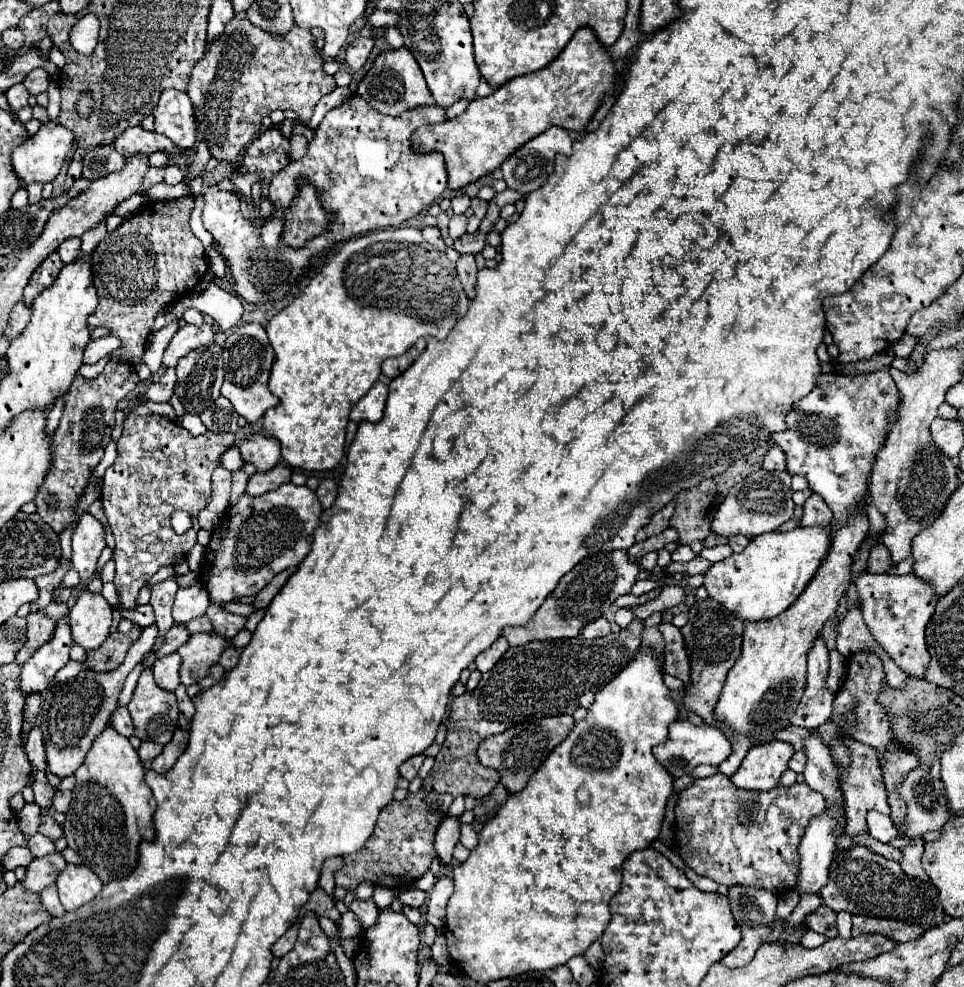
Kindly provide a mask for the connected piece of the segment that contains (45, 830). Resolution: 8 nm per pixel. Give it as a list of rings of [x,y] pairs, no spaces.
[[[41,813],[39,833],[43,833],[45,837],[49,837],[51,841],[55,841],[55,839],[59,839],[59,837],[63,835],[63,829],[61,829],[61,825],[57,825],[57,821],[55,821],[51,815],[47,815],[47,813]]]

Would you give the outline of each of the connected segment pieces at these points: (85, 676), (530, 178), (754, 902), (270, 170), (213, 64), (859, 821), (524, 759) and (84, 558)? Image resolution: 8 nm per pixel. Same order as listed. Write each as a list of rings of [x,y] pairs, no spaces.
[[[149,625],[141,629],[139,639],[127,651],[125,663],[121,663],[115,671],[83,671],[75,679],[67,679],[61,683],[51,683],[41,697],[41,711],[39,711],[39,727],[43,731],[43,743],[47,751],[47,773],[57,777],[73,775],[75,769],[83,763],[89,747],[93,745],[99,731],[105,729],[109,723],[109,715],[117,707],[117,697],[123,689],[127,673],[143,659],[143,655],[153,647],[157,639],[157,625]]]
[[[557,125],[549,127],[545,133],[537,135],[535,139],[527,141],[527,145],[519,147],[519,149],[517,149],[513,155],[509,155],[509,157],[503,161],[503,165],[501,165],[503,179],[505,179],[507,187],[509,187],[509,189],[515,189],[515,191],[519,191],[519,193],[523,193],[523,195],[529,195],[531,191],[539,189],[539,187],[547,181],[547,177],[553,173],[553,159],[555,159],[555,155],[557,155],[557,153],[569,155],[569,153],[571,153],[571,143],[573,143],[571,133],[569,133],[567,129],[563,129],[563,127],[557,127]]]
[[[735,885],[735,887],[729,887],[729,903],[731,903],[731,911],[733,911],[733,917],[735,921],[739,923],[741,927],[741,933],[743,933],[743,939],[739,941],[739,945],[727,953],[727,957],[721,961],[723,965],[727,967],[743,967],[747,965],[755,951],[759,949],[759,945],[765,943],[765,939],[771,935],[771,929],[769,929],[769,923],[773,923],[775,919],[775,909],[777,909],[777,895],[771,893],[771,891],[763,891],[763,889],[757,889],[757,887],[743,887],[743,885]]]
[[[279,127],[265,129],[245,151],[245,155],[239,161],[237,171],[241,175],[255,173],[259,175],[259,187],[261,195],[269,199],[267,187],[271,185],[271,179],[291,163],[289,157],[289,137],[281,133]]]
[[[243,13],[235,15],[231,23],[227,23],[223,35],[219,35],[215,43],[207,45],[203,59],[199,59],[199,63],[195,63],[191,71],[187,95],[191,103],[195,103],[197,133],[207,143],[211,157],[221,161],[239,161],[249,141],[259,133],[261,119],[265,115],[269,115],[273,109],[293,109],[307,125],[315,103],[335,87],[335,79],[323,71],[323,57],[319,47],[315,45],[315,35],[311,33],[311,29],[293,25],[287,35],[271,35],[269,31],[255,27]]]
[[[847,739],[847,745],[851,747],[851,767],[849,773],[843,777],[843,797],[847,801],[847,825],[845,825],[845,835],[857,837],[861,833],[867,833],[867,811],[879,811],[883,815],[891,813],[891,807],[887,803],[887,787],[883,783],[881,777],[881,767],[879,767],[879,759],[875,755],[875,751],[871,751],[871,747],[867,747],[865,743],[859,743],[855,739]]]
[[[571,715],[545,717],[535,723],[519,723],[501,735],[493,735],[485,739],[477,751],[479,763],[483,763],[485,767],[495,767],[501,773],[501,783],[511,793],[517,793],[527,785],[529,777],[539,769],[539,765],[549,757],[549,753],[565,739],[565,735],[569,735],[573,725],[575,719]]]
[[[85,513],[73,531],[73,569],[79,573],[81,581],[93,577],[103,547],[103,525],[93,515]]]

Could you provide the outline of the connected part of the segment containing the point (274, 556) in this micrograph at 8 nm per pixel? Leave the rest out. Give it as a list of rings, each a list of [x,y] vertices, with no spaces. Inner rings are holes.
[[[285,483],[261,497],[241,495],[241,499],[227,509],[223,529],[219,529],[219,535],[211,537],[209,551],[205,551],[201,579],[211,601],[225,603],[235,597],[255,595],[277,573],[299,565],[311,549],[321,511],[323,507],[315,491],[293,483]]]

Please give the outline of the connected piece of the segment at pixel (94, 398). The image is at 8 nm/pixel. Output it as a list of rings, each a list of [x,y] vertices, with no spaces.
[[[109,361],[95,379],[85,379],[85,377],[77,375],[75,383],[71,385],[61,423],[53,435],[55,461],[53,461],[49,475],[45,477],[45,483],[39,487],[39,493],[35,497],[37,513],[57,533],[61,533],[75,519],[73,509],[75,509],[77,497],[83,491],[83,487],[87,485],[91,471],[101,461],[105,445],[111,441],[111,431],[115,427],[117,403],[125,395],[129,395],[135,389],[135,385],[139,383],[135,367],[129,365],[129,371],[127,371],[125,365],[127,363]]]

